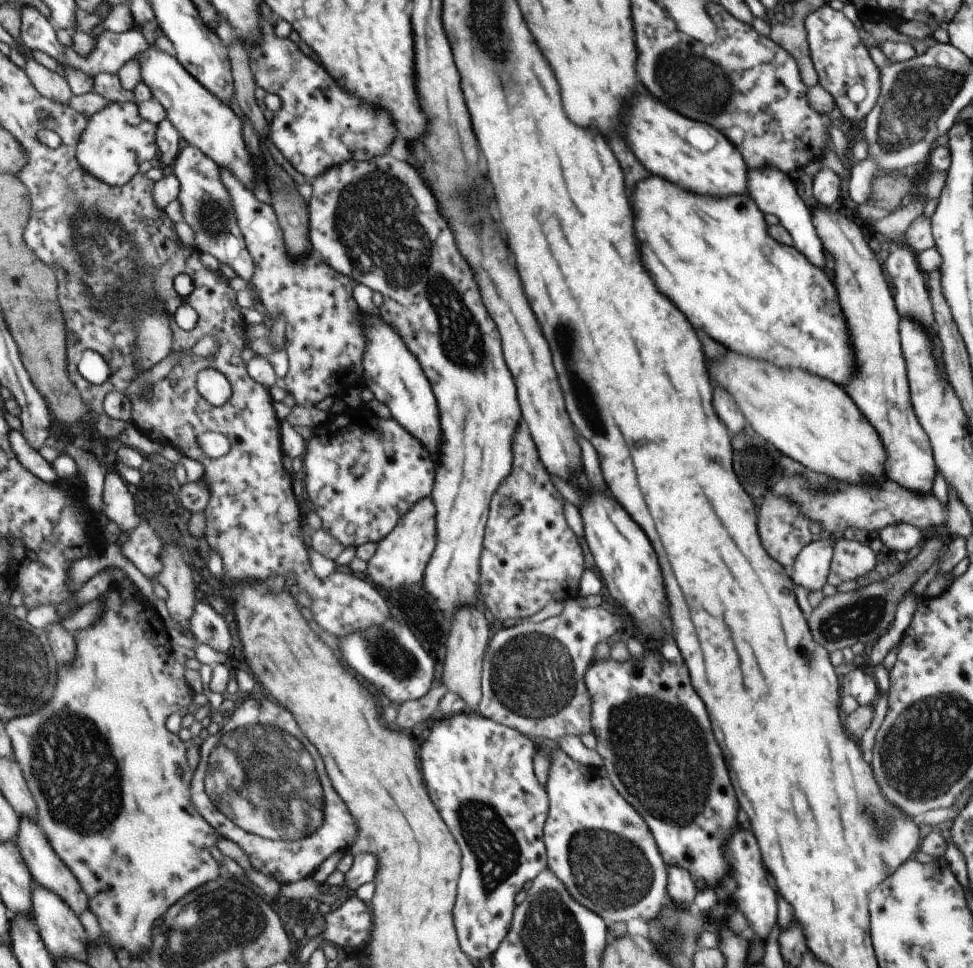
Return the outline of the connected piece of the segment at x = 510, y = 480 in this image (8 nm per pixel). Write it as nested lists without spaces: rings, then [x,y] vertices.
[[[517,428],[517,436],[513,438],[513,452],[512,458],[512,473],[502,483],[502,485],[493,493],[491,502],[488,509],[488,520],[484,528],[483,538],[483,552],[480,554],[480,588],[481,598],[479,602],[481,607],[485,608],[491,617],[494,618],[496,624],[501,622],[507,622],[511,620],[511,623],[521,620],[521,618],[527,618],[531,614],[535,614],[538,610],[541,610],[547,602],[567,602],[575,600],[577,596],[577,590],[579,590],[579,576],[583,572],[583,556],[581,556],[581,548],[577,544],[576,534],[571,527],[568,526],[566,516],[564,514],[564,501],[561,494],[553,486],[551,479],[549,478],[548,471],[545,470],[544,464],[540,461],[539,454],[536,450],[536,445],[533,444],[532,437],[529,438],[529,432],[523,432],[521,428]]]

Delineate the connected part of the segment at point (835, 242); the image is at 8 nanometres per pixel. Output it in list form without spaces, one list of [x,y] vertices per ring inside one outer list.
[[[814,205],[810,208],[811,222],[823,243],[824,251],[833,256],[833,278],[837,278],[837,290],[841,290],[841,306],[845,306],[845,318],[849,318],[849,330],[853,330],[853,346],[857,346],[857,372],[847,382],[845,390],[853,394],[853,402],[865,410],[865,418],[877,426],[877,434],[885,438],[889,446],[889,462],[885,462],[887,476],[905,490],[929,492],[935,476],[935,464],[927,440],[927,432],[917,424],[907,392],[905,368],[899,348],[897,324],[900,324],[881,268],[871,250],[863,242],[859,228],[847,218],[827,212],[827,208]]]

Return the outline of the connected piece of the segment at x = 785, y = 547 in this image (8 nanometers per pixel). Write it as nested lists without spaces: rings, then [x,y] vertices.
[[[773,494],[763,498],[757,516],[757,526],[761,526],[761,542],[765,542],[765,550],[769,550],[769,554],[773,554],[773,558],[777,558],[781,566],[792,568],[804,546],[812,544],[813,534],[809,530],[809,524],[810,520],[800,513],[794,502],[787,502],[783,496]]]

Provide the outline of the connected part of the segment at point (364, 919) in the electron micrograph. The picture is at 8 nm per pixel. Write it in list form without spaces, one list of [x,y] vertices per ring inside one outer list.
[[[356,896],[346,897],[345,902],[336,909],[323,915],[326,928],[323,932],[324,943],[343,948],[357,948],[369,938],[371,920],[369,910]]]

